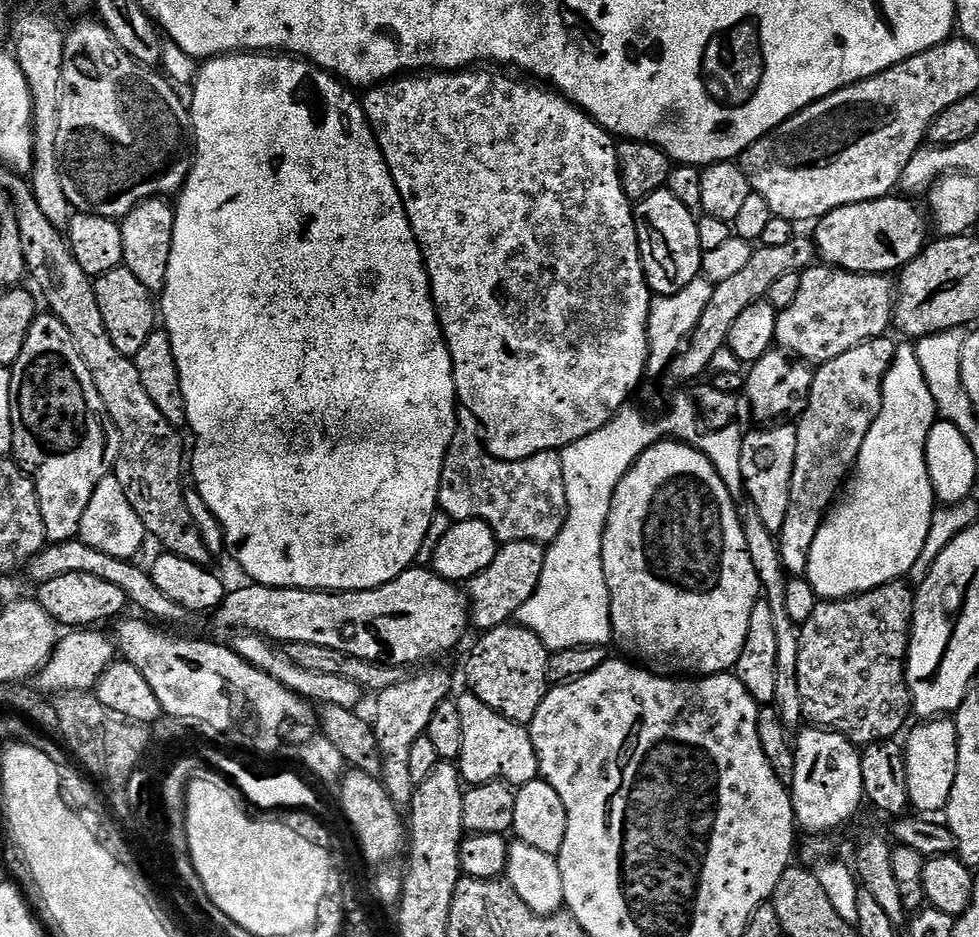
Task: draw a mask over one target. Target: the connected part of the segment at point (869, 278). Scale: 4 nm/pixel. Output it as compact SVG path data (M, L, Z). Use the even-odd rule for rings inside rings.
M813 266L800 273L798 294L776 317L776 344L783 351L819 366L846 354L864 340L883 336L894 324L898 288L893 277L874 272L847 272L831 266Z

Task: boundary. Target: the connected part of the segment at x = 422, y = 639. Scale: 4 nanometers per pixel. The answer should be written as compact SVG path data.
M413 566L406 569L398 578L386 582L380 588L371 588L365 592L321 592L315 588L271 588L265 584L255 582L245 583L245 588L236 588L227 593L219 608L215 609L214 617L224 628L231 630L243 630L245 632L256 632L266 640L279 642L281 645L309 644L310 646L330 646L330 650L342 650L354 658L363 660L379 660L382 664L394 664L397 666L409 666L416 664L419 660L428 660L431 656L436 656L439 652L448 652L464 636L464 631L470 628L470 605L465 589L457 586L451 580L444 580L433 572L428 566Z

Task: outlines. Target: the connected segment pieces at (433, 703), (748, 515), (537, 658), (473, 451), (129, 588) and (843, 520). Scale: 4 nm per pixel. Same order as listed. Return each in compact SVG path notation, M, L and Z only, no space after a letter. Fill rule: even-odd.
M428 668L417 676L409 675L402 682L390 686L390 690L382 690L375 697L376 720L374 731L377 746L383 756L382 783L396 803L396 807L404 810L412 803L412 795L417 784L410 778L410 746L418 742L420 736L425 735L428 723L434 710L443 700L449 699L452 688L452 676L444 668Z
M751 502L743 505L740 512L740 525L746 538L746 546L750 554L750 562L754 566L754 574L758 574L763 599L770 602L770 610L774 610L774 634L778 634L778 682L774 690L775 703L782 714L782 722L789 730L801 727L804 720L802 710L802 694L798 690L798 642L800 630L797 624L786 612L786 586L790 579L789 573L784 571L780 541L777 533L766 530L766 522L758 516L758 510Z
M515 622L487 629L481 636L484 637L473 646L472 653L468 656L467 691L510 722L525 726L531 724L550 687L550 650L544 645L542 638L538 638L538 634Z
M461 407L456 433L442 466L438 508L453 521L485 520L494 530L497 541L504 544L516 540L552 544L568 517L560 452L539 452L525 460L494 458L484 446L478 418Z
M79 538L67 540L61 544L49 543L31 562L26 566L26 572L36 579L37 585L45 584L50 578L58 578L62 574L94 574L94 578L106 578L106 582L114 582L124 591L125 597L132 600L141 608L145 617L156 622L166 620L170 624L180 624L190 616L188 609L178 606L174 598L162 594L158 586L154 586L154 578L151 571L142 569L132 560L122 558L110 558L110 554L102 554L102 550L94 550L94 546L86 546Z
M901 343L884 379L878 418L874 418L870 434L866 434L866 442L862 442L856 464L838 499L828 509L818 534L814 534L814 546L810 546L806 578L810 586L814 586L820 600L845 600L847 596L857 596L859 592L869 592L883 584L899 581L907 577L922 554L932 514L938 507L926 462L926 438L937 419L934 394L930 394L930 386L926 384L926 374L922 372L915 347L911 343Z

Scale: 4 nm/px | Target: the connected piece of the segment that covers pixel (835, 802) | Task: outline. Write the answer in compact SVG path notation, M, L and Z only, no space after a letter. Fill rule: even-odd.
M808 726L799 735L794 740L796 765L794 782L790 785L796 823L808 834L828 834L824 832L842 827L859 810L860 804L865 803L861 749L842 734L826 728Z

